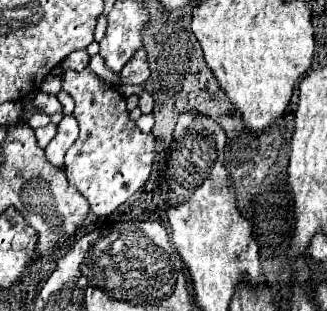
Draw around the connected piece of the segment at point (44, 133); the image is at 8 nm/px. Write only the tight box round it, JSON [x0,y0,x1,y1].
[35,123,57,148]

